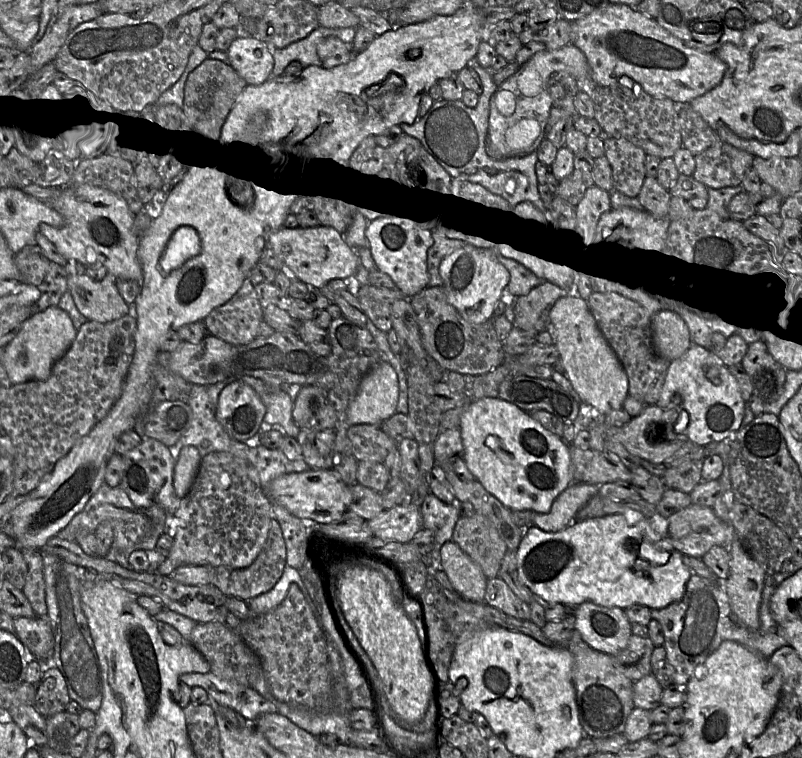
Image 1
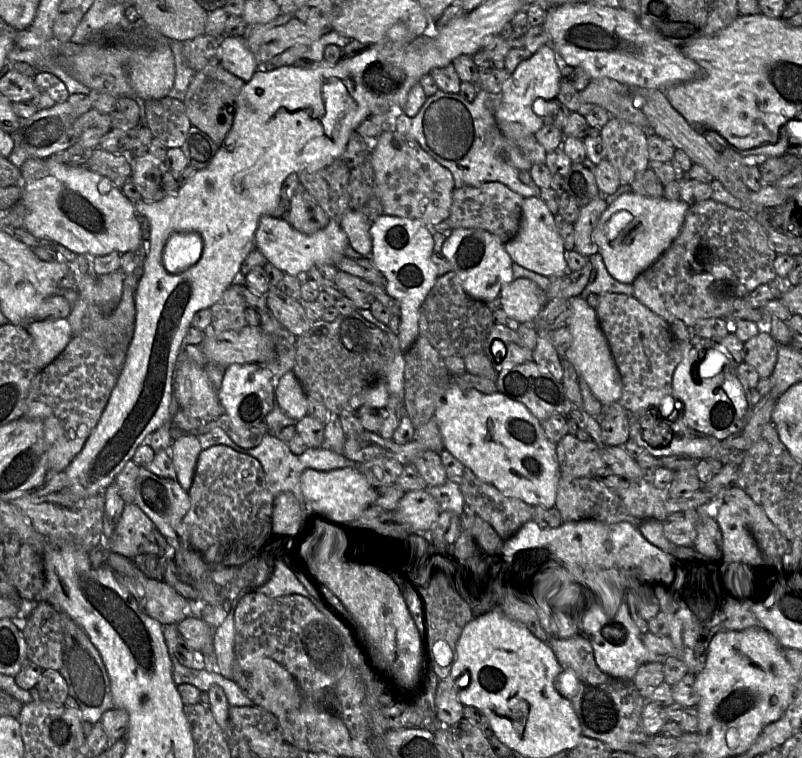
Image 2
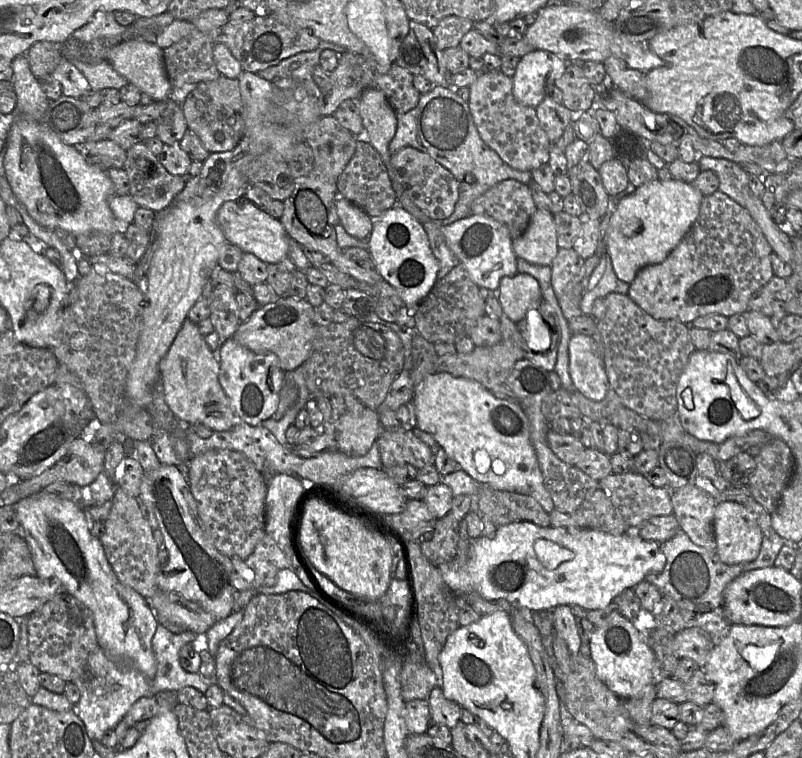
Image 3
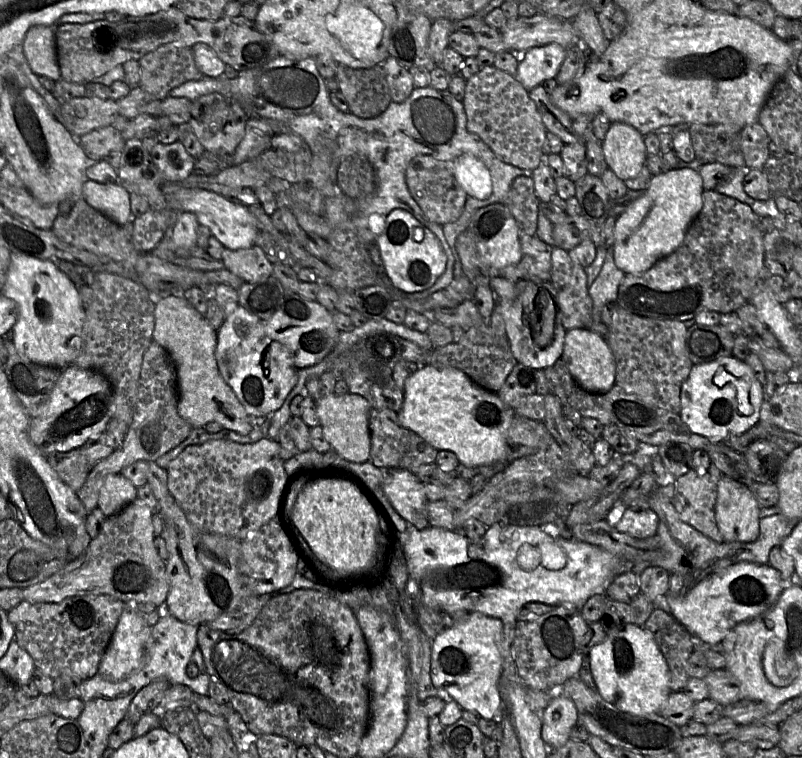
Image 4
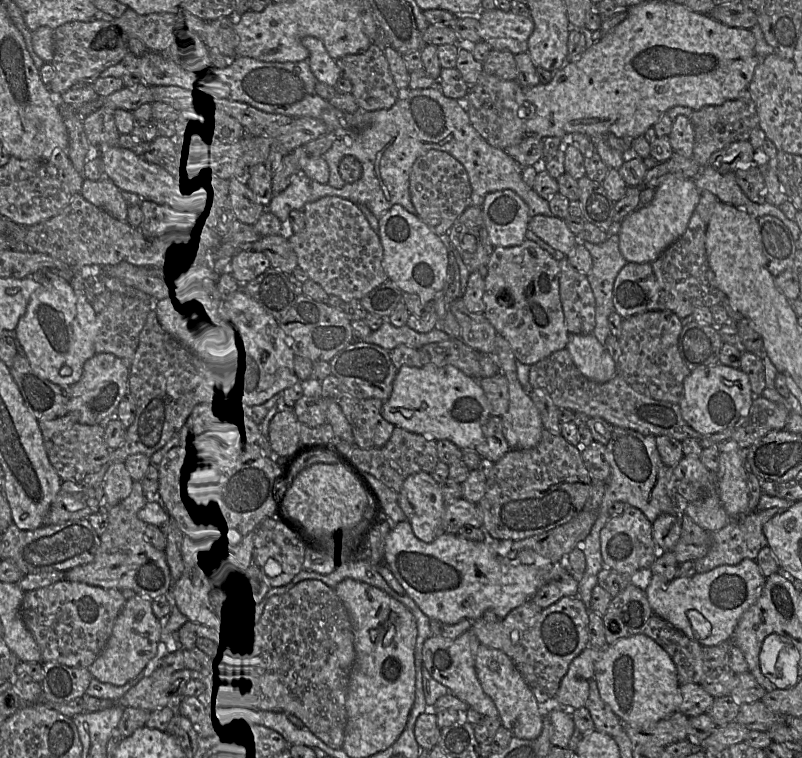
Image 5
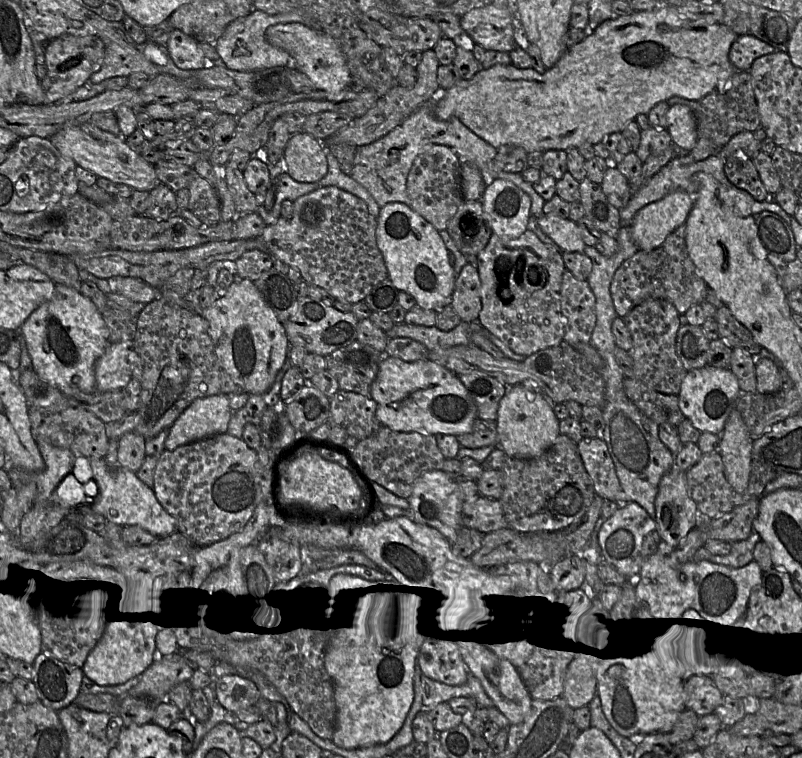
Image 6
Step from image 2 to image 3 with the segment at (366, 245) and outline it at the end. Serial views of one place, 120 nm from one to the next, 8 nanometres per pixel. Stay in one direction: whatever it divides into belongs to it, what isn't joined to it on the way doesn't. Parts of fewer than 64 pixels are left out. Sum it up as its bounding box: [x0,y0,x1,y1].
[336,196,373,240]

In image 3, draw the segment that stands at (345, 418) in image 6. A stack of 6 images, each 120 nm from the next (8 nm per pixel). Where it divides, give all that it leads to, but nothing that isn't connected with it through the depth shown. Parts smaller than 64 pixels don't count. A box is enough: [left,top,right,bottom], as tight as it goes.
[376,429,435,469]

